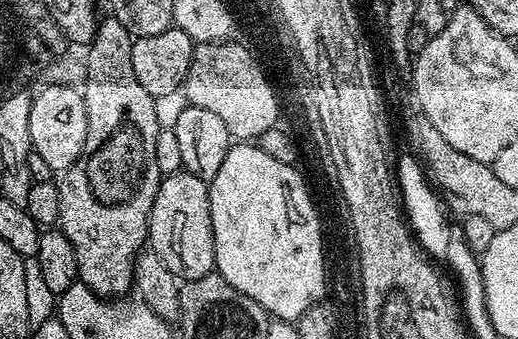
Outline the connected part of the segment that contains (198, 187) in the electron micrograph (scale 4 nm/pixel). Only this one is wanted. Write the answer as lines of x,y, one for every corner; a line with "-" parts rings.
184,170
162,179
151,206
147,244
152,252
163,258
163,266
167,266
167,270
182,282
203,278
214,271
217,259
206,181

